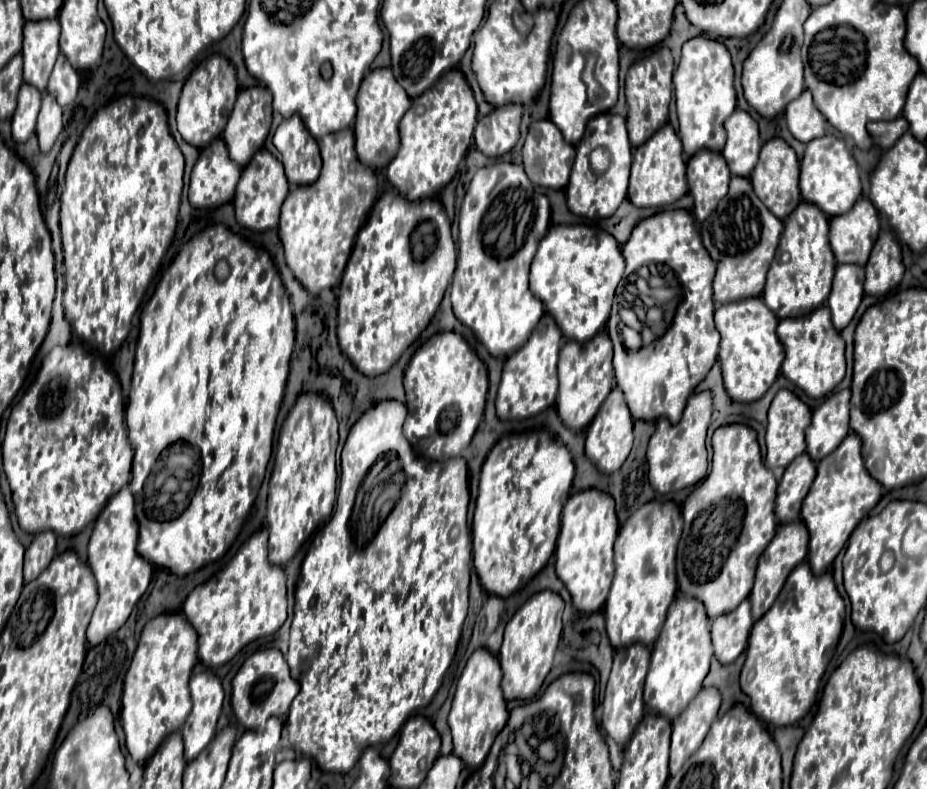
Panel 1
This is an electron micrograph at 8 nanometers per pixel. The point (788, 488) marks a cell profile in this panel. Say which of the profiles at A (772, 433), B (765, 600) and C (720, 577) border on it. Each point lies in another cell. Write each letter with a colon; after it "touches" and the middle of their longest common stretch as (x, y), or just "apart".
A: touches (793, 460)
B: touches (789, 521)
C: touches (775, 501)

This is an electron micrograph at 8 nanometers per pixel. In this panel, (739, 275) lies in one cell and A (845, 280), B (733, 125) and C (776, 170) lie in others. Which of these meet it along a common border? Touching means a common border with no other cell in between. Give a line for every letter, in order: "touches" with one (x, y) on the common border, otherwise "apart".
A: apart
B: touches (740, 176)
C: touches (763, 202)

